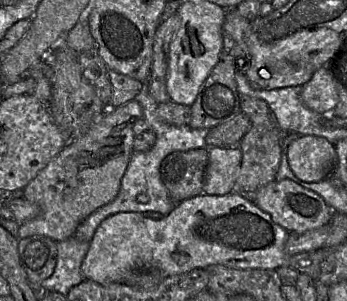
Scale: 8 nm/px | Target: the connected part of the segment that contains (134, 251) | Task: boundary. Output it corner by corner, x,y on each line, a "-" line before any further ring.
230,192
225,195
207,195
201,194
186,199
175,206
175,208
161,219
152,219
139,212
124,212
113,215
105,219
97,228
93,238
90,241
88,252
82,262
81,270
84,280
92,280
98,283
123,283
135,284
135,276
140,274
160,274
162,277
182,274
196,268
206,269
211,265
222,265
234,269
274,269
282,266
290,266
291,256
285,252
285,244
288,239
289,232
278,225
271,215
260,209
253,201

